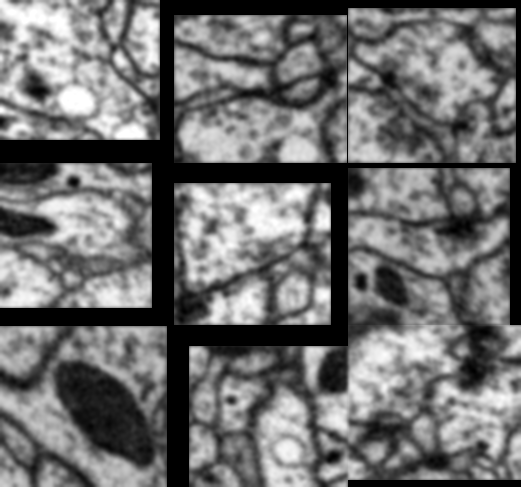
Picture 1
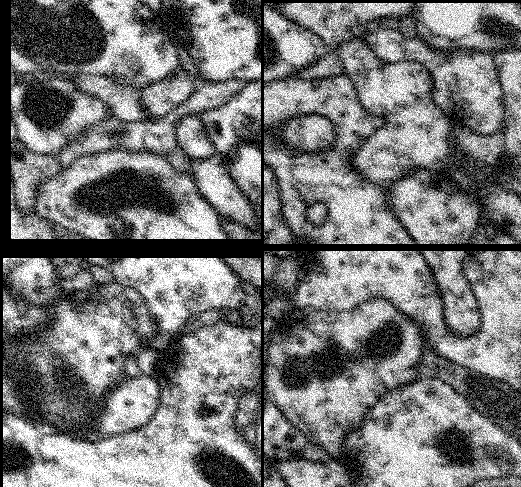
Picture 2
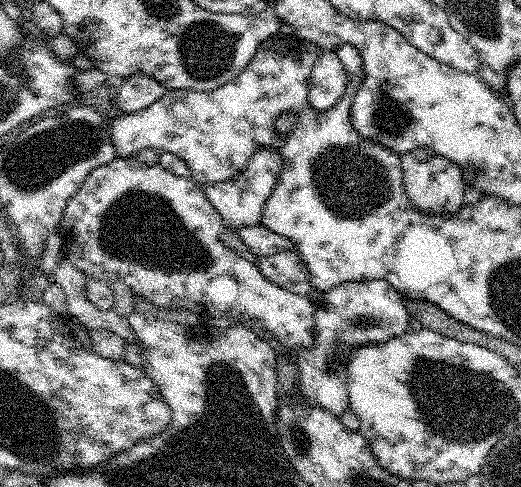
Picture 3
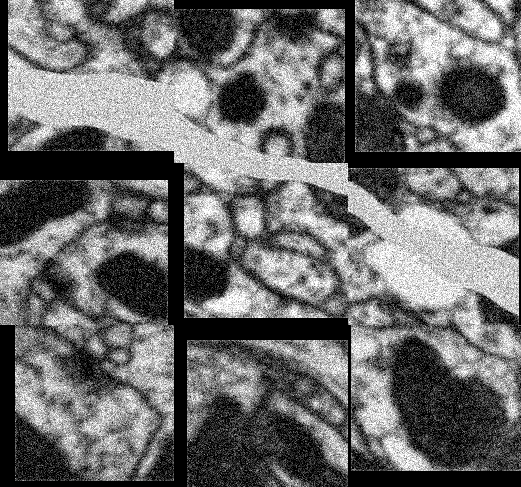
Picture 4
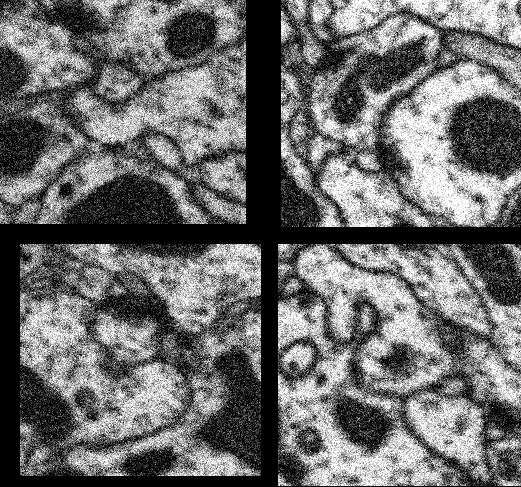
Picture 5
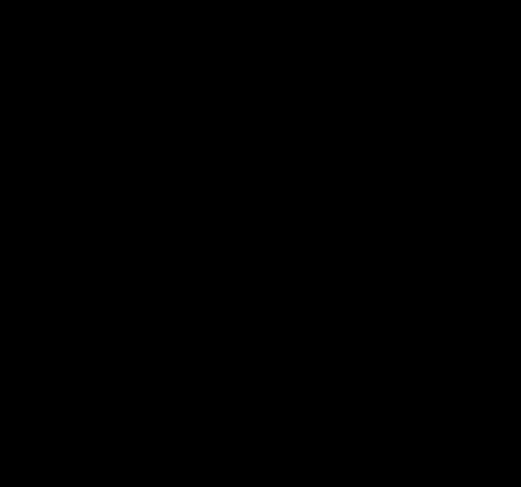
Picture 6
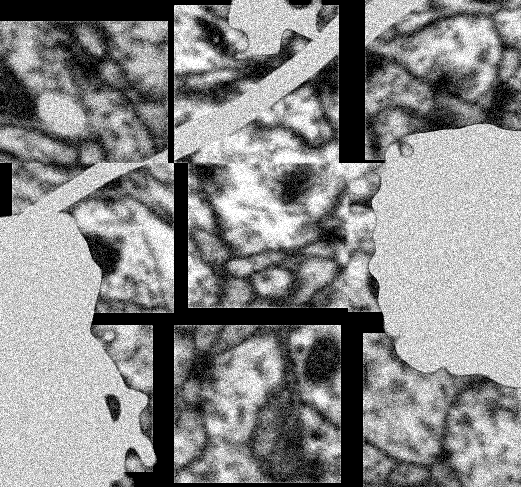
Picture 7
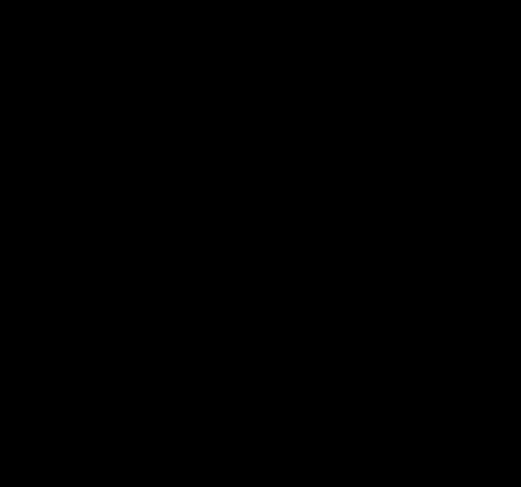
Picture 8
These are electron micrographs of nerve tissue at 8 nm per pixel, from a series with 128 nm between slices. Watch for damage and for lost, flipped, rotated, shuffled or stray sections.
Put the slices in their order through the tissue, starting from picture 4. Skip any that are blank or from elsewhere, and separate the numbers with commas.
4, 3, 5, 2, 7, 1

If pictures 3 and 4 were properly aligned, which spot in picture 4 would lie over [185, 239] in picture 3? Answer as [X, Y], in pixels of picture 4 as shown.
[189, 263]

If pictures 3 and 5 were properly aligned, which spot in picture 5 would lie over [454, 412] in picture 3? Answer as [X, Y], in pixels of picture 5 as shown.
[470, 150]

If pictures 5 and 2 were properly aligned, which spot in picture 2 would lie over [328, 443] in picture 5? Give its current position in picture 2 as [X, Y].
[331, 215]

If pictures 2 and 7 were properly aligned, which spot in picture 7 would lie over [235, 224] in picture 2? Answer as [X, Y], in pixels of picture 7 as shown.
[231, 240]

